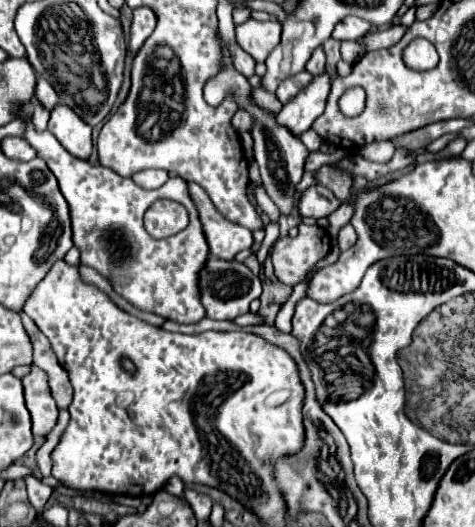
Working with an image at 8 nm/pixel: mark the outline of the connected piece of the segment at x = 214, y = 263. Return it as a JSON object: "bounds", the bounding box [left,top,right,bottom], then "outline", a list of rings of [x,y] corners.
{"bounds":[198,257,262,319],"outline":[[[208,257],[206,265],[198,273],[198,285],[200,285],[200,301],[206,309],[208,319],[234,319],[238,315],[248,313],[250,301],[258,299],[262,293],[262,283],[254,273],[238,261],[224,261],[216,257]]]}

